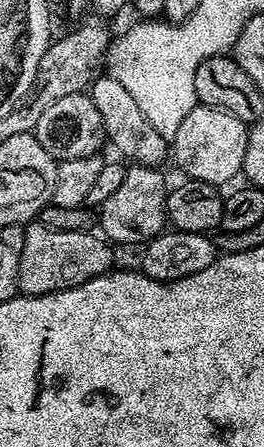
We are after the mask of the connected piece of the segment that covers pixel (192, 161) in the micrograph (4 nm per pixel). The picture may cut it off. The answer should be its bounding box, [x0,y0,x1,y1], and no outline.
[171,104,248,186]

